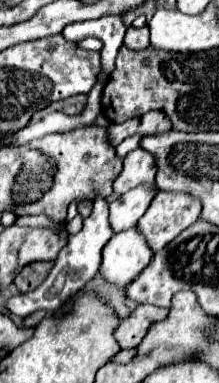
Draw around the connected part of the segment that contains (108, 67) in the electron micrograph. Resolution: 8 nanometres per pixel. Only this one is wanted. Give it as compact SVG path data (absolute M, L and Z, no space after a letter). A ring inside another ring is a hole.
M100 17L96 21L78 21L70 23L64 27L62 35L68 41L80 41L84 37L98 37L102 41L101 49L101 70L98 79L105 81L108 79L114 65L116 65L116 55L118 49L122 47L126 27L120 17Z

